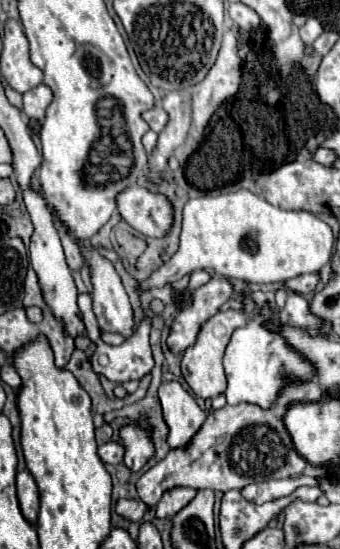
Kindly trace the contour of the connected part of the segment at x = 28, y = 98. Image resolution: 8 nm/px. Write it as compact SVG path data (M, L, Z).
M39 84L31 92L23 94L23 112L29 118L35 118L35 120L43 122L45 120L45 110L51 104L51 98L53 98L51 88L47 88L45 84Z

